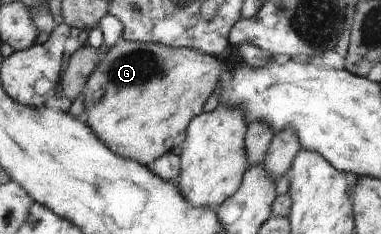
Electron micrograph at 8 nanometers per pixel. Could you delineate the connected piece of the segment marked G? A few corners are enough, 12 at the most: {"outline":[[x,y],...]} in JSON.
{"outline":[[121,42],[82,90],[86,123],[147,166],[241,59]]}

